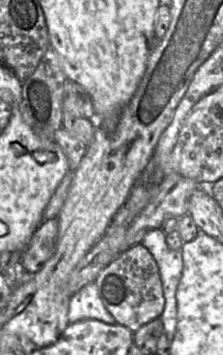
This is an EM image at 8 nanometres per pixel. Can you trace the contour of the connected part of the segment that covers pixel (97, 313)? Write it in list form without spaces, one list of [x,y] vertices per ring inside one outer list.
[[[89,283],[71,297],[68,322],[95,319],[106,324],[116,324],[115,318],[104,306],[95,283]]]

